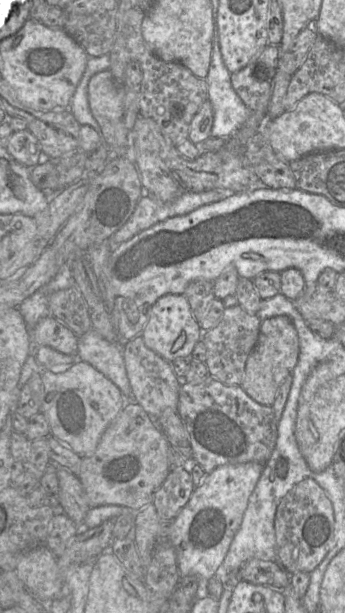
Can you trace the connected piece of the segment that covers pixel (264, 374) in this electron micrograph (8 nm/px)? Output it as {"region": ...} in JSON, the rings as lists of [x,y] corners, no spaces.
{"region":[[[284,315],[263,320],[257,343],[247,359],[240,386],[259,404],[272,406],[280,385],[289,374],[292,374],[298,356],[299,340],[292,321]]]}

